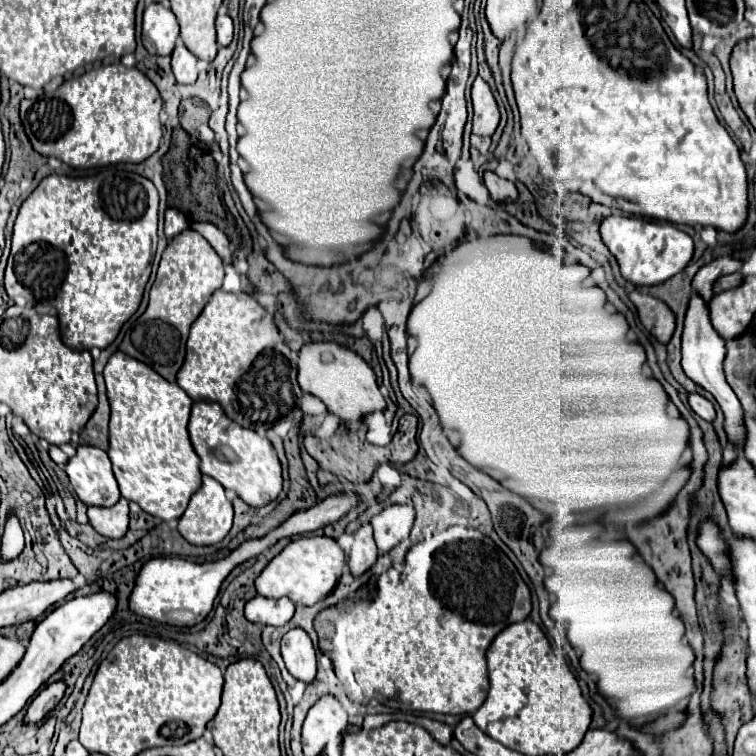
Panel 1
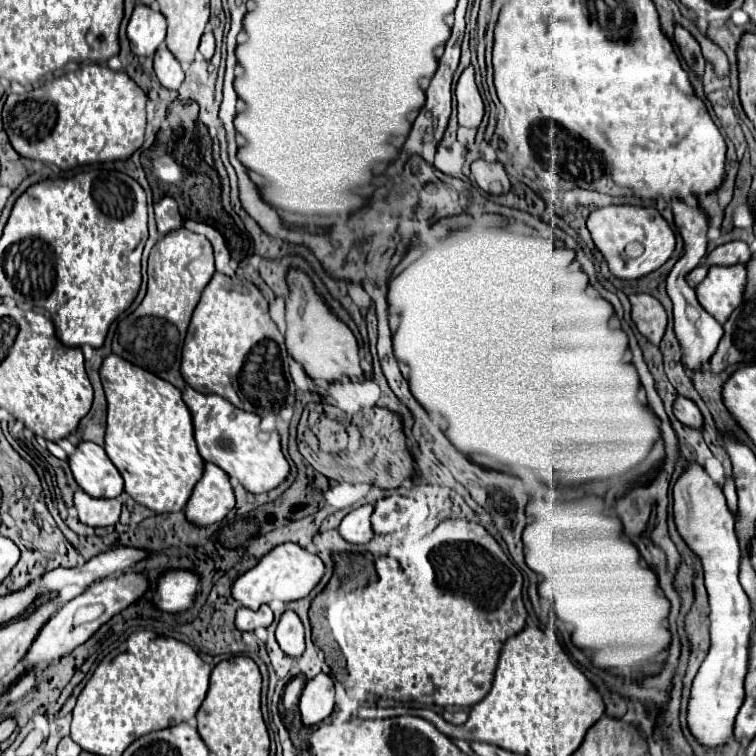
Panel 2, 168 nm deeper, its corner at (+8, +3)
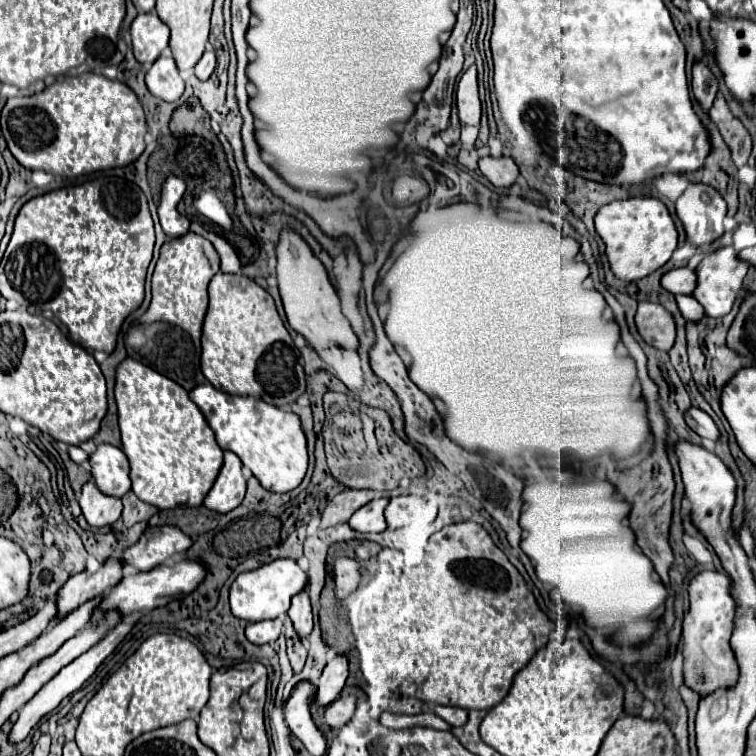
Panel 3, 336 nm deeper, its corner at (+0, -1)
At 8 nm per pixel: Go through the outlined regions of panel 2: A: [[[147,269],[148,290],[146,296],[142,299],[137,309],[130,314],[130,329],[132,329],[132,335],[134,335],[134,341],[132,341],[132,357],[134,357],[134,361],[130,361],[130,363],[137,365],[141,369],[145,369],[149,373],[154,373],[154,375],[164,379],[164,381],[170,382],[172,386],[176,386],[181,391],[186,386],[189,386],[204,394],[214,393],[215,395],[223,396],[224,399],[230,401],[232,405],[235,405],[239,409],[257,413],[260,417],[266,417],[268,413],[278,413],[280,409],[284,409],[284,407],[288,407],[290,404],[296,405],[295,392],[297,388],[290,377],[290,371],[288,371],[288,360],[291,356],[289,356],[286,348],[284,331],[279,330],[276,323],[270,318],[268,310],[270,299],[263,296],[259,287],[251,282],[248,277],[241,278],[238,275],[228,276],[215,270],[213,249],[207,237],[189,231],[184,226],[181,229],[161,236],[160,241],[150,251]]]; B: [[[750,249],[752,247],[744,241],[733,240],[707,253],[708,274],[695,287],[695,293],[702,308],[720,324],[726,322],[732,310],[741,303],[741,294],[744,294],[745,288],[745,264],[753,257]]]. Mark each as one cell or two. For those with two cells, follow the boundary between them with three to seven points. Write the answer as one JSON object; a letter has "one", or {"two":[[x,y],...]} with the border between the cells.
{"A":{"two":[[215,270],[193,308],[182,345],[179,370],[187,385]]},"B":{"two":[[744,264],[736,262],[729,265],[710,264],[708,266]]}}

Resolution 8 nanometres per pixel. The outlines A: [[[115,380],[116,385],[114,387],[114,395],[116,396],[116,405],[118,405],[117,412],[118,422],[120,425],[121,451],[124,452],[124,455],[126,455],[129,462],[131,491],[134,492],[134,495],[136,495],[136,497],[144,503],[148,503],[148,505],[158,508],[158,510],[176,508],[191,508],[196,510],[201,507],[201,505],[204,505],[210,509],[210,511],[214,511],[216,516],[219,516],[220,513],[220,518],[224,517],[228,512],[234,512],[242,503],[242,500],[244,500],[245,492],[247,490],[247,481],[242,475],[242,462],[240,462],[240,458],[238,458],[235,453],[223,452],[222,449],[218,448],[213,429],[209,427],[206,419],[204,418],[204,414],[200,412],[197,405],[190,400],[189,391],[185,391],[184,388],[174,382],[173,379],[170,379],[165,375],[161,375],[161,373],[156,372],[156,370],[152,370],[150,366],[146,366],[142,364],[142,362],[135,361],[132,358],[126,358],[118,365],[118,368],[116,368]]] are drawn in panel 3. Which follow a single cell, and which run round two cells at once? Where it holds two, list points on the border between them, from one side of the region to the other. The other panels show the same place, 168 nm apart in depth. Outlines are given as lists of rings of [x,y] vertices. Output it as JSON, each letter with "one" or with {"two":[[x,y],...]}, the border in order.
{"A":{"two":[[223,452],[221,467],[202,499],[203,504]]}}

